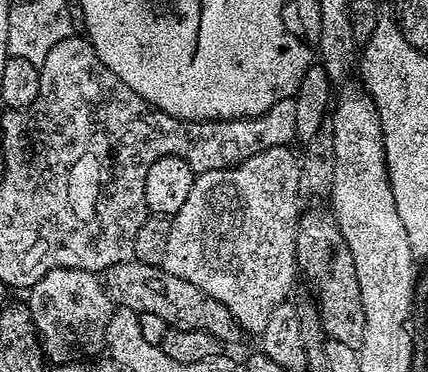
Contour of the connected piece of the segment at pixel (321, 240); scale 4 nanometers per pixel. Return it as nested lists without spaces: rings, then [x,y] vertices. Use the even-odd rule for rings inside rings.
[[[326,207],[315,208],[312,212],[304,211],[299,218],[295,231],[295,263],[300,273],[307,272],[311,284],[315,287],[314,299],[317,301],[320,322],[326,335],[333,340],[348,341],[358,350],[365,338],[365,306],[361,306],[361,286],[357,286],[357,266],[353,266],[353,254],[345,246],[345,238],[335,221],[335,213]]]

